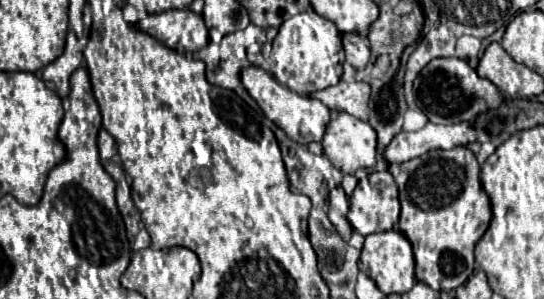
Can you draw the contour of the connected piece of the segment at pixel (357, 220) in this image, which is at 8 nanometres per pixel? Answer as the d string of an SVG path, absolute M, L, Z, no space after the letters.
M375 171L359 179L349 197L347 219L361 235L393 229L399 219L399 197L389 171Z

